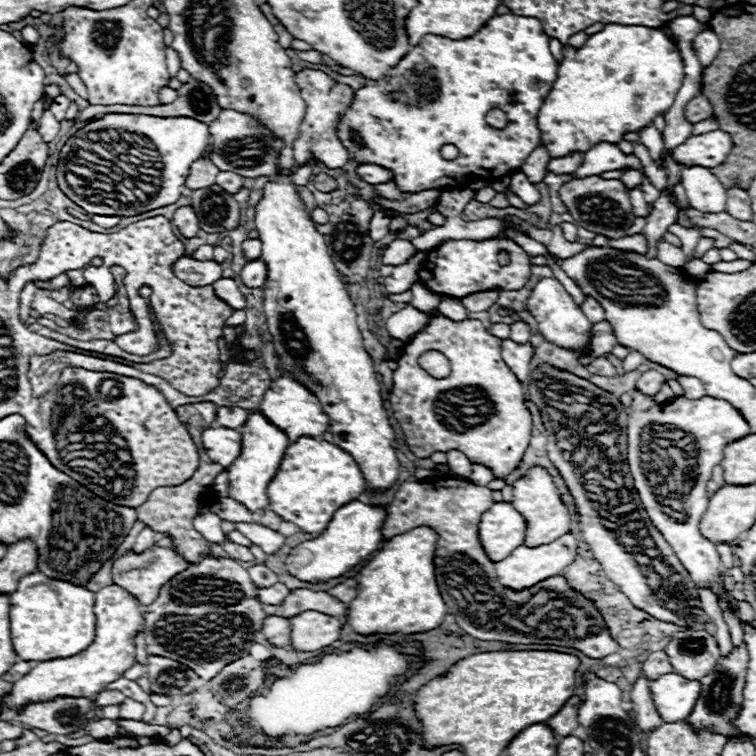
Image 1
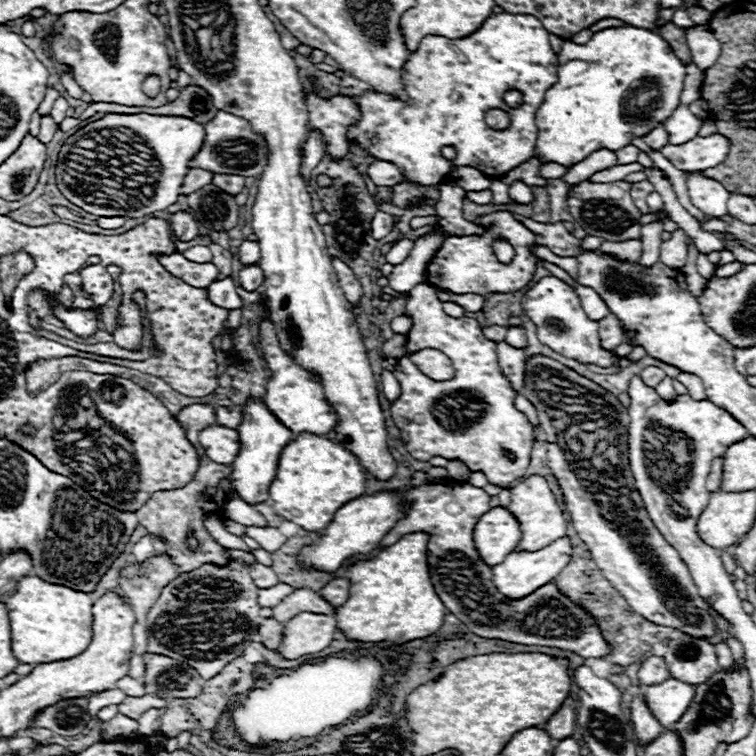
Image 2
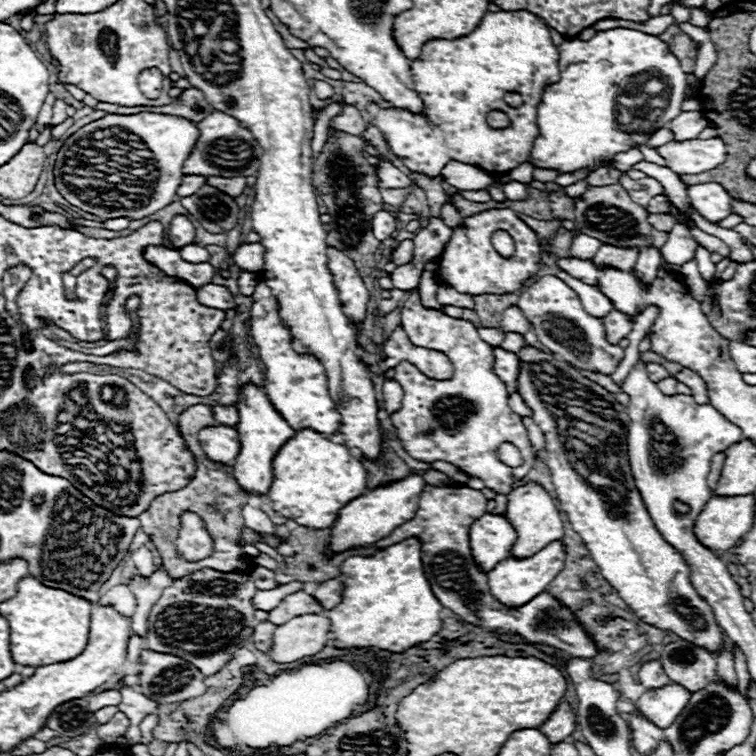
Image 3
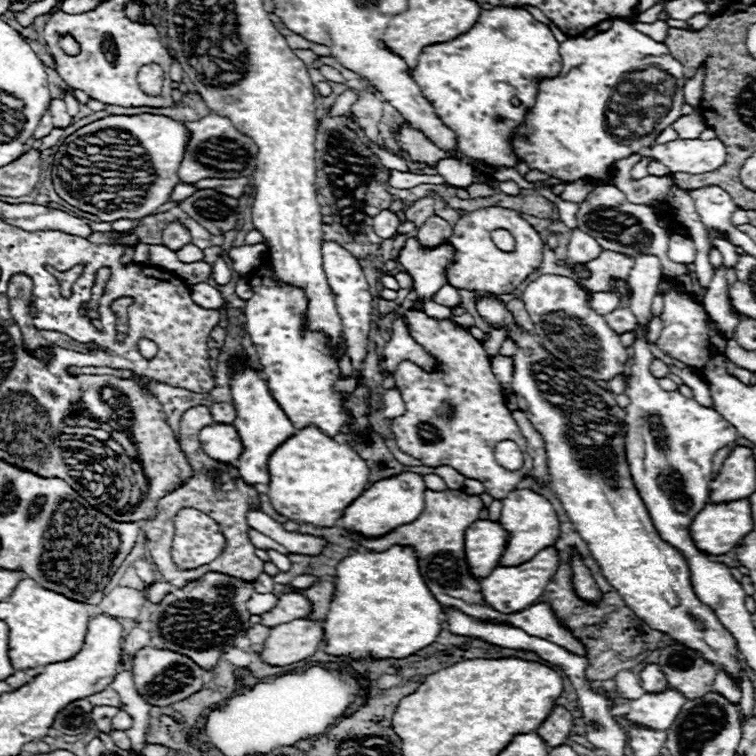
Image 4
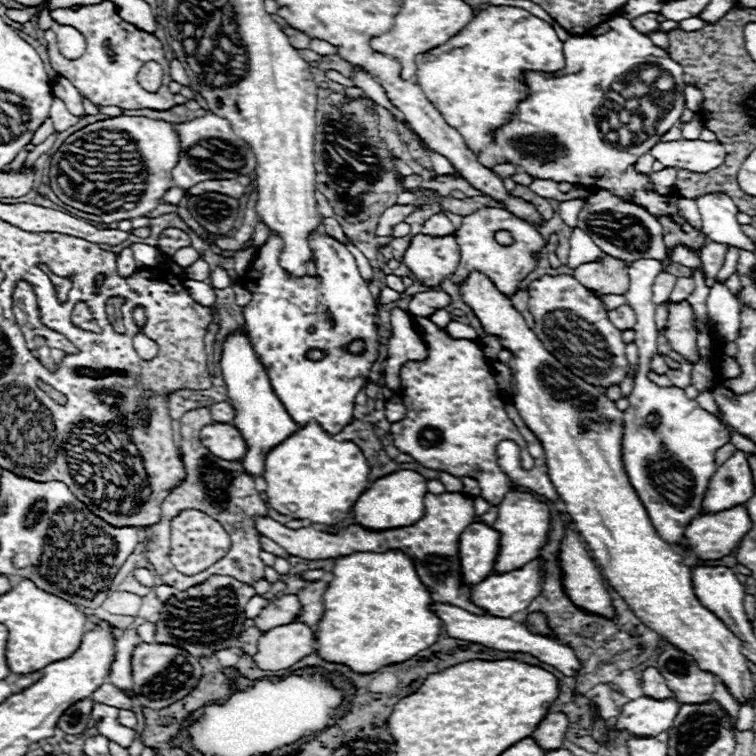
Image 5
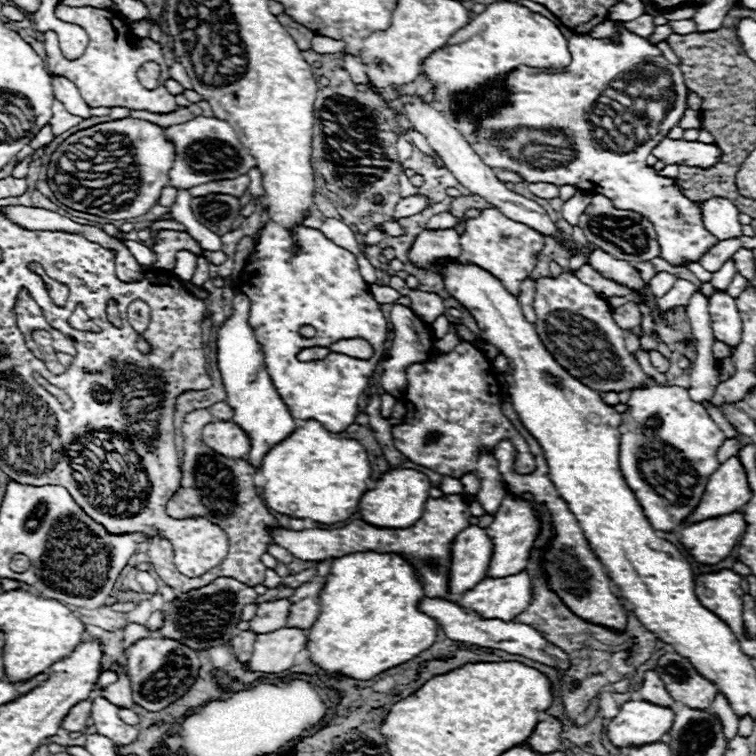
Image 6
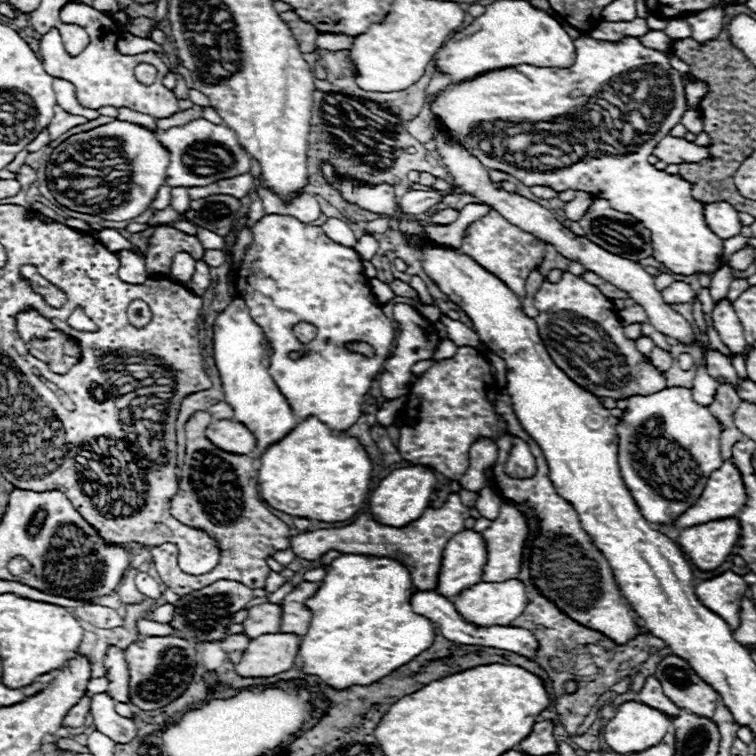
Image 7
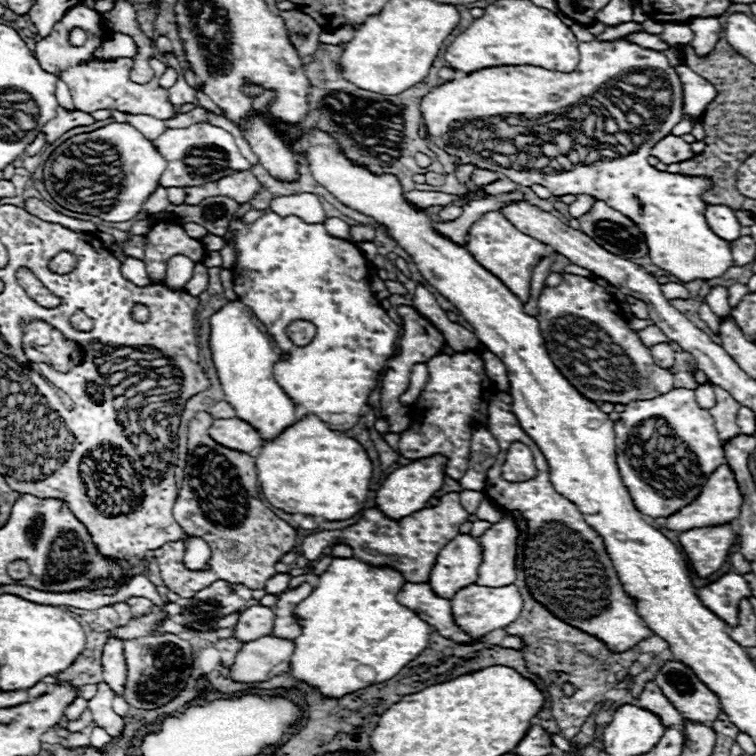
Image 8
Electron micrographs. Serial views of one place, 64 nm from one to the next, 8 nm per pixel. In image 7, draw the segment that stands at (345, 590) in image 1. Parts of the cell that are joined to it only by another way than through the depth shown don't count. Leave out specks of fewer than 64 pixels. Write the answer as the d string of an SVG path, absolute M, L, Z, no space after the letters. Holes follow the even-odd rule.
M302 582L294 592L290 592L282 600L282 620L280 620L280 632L290 632L296 636L302 636L310 624L310 612L304 608L304 602L316 594L320 588L320 582Z

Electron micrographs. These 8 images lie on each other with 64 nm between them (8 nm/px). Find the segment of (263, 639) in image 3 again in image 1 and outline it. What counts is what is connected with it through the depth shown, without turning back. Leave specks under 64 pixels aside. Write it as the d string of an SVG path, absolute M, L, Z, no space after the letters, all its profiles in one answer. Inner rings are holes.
M280 616L264 618L262 634L274 646L280 646L280 648L290 646L290 618L280 618Z

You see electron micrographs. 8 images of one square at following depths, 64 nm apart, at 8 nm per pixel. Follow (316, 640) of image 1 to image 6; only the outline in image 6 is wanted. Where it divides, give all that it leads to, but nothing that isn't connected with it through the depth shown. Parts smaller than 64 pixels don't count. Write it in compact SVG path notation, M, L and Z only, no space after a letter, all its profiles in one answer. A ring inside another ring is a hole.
M280 628L276 632L258 634L252 658L246 662L252 672L276 674L294 666L298 652L306 648L304 630Z

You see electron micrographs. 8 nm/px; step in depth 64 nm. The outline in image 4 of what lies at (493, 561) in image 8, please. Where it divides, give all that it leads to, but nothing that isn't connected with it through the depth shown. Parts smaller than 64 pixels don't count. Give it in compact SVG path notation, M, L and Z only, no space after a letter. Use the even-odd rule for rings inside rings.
M526 488L508 492L508 496L502 500L502 516L498 522L510 534L506 548L504 548L504 554L500 558L500 566L518 566L518 564L528 562L540 550L554 544L560 534L560 530L558 530L560 522L556 518L552 504L544 496L540 496L532 490L526 490Z

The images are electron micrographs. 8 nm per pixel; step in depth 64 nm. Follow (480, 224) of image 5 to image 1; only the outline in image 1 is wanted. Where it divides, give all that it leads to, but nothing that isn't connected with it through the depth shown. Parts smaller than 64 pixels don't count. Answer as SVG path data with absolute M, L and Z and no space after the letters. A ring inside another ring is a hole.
M488 238L488 240L446 240L438 248L430 250L428 262L420 268L420 282L430 290L452 296L464 298L472 292L486 292L486 290L520 290L530 280L530 256L512 240L508 238ZM504 248L510 252L510 264L500 266L496 262L498 250Z

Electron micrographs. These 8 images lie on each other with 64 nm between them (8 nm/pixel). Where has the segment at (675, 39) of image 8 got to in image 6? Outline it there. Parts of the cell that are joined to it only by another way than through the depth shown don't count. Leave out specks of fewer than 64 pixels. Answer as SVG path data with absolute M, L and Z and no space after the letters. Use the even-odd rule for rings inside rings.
M672 20L670 28L674 34L692 34L696 30L696 24L692 20Z

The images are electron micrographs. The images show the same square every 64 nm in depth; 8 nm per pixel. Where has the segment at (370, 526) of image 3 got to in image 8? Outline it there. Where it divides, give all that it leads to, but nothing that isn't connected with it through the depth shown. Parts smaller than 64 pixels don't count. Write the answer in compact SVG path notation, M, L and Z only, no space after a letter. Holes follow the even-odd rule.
M436 454L436 456L430 456L430 458L414 460L408 466L394 470L384 480L382 488L378 490L378 496L376 496L378 510L384 510L384 514L388 514L390 518L404 518L404 516L412 514L416 510L422 510L426 506L426 502L444 486L446 464L448 464L448 458Z

